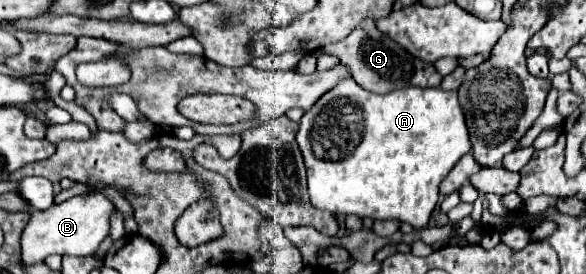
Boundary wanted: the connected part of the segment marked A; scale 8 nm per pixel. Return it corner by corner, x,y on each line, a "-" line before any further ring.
344,77
304,113
296,143
304,155
308,193
314,207
334,215
398,219
410,223
414,229
424,229
428,225
438,203
440,181
472,149
466,117
456,91
444,91
440,87
406,87
376,95
362,89
352,77

